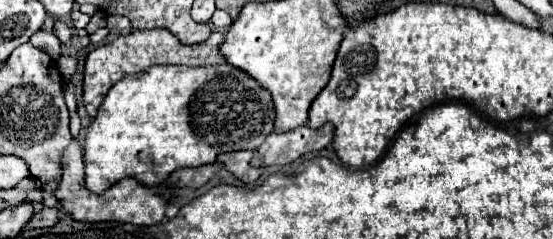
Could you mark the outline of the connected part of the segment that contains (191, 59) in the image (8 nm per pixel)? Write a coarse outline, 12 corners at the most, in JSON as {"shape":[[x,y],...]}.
{"shape":[[133,30],[87,54],[89,118],[125,74],[153,64],[223,64],[223,34],[183,46],[169,30]]}

